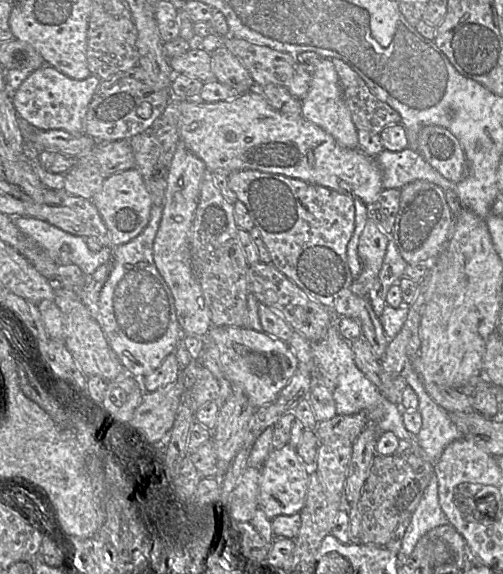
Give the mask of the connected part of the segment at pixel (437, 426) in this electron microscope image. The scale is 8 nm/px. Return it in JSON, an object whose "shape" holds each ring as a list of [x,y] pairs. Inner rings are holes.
{"shape":[[[412,365],[406,367],[401,374],[406,379],[407,386],[411,387],[418,396],[417,410],[422,416],[422,426],[416,434],[415,443],[421,447],[430,461],[436,463],[443,450],[464,435],[449,418],[449,414],[426,392],[419,374]]]}

